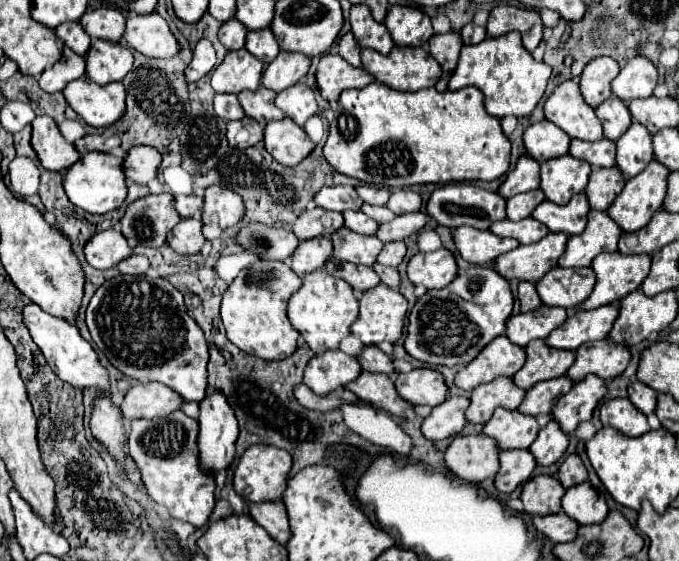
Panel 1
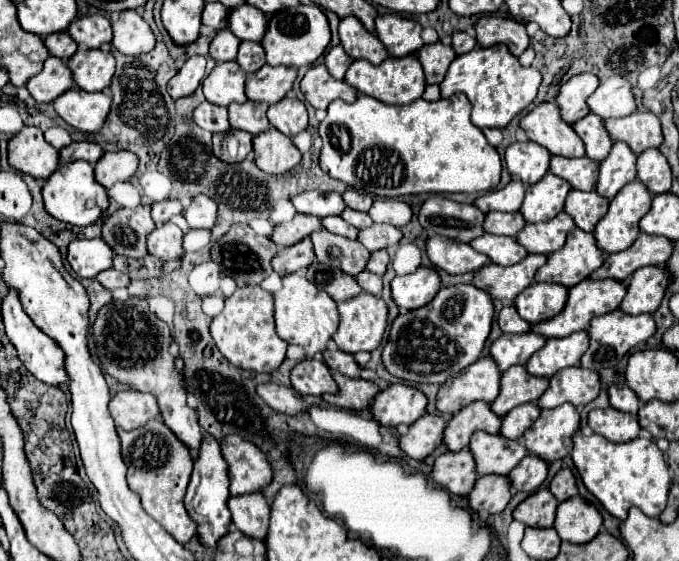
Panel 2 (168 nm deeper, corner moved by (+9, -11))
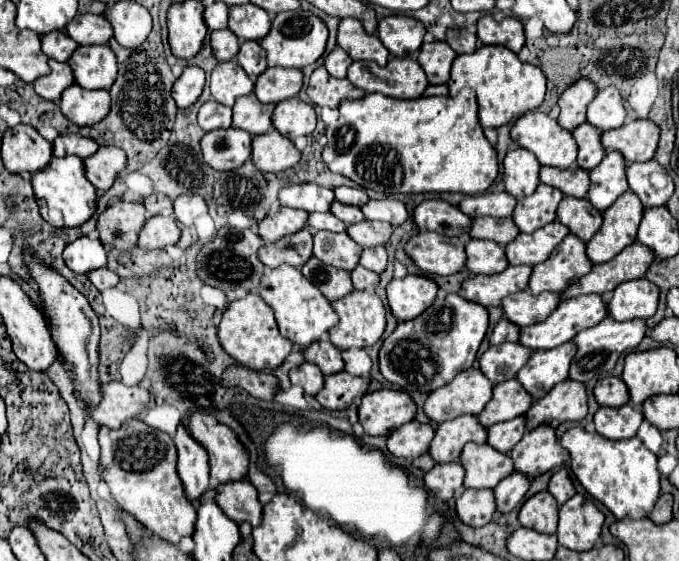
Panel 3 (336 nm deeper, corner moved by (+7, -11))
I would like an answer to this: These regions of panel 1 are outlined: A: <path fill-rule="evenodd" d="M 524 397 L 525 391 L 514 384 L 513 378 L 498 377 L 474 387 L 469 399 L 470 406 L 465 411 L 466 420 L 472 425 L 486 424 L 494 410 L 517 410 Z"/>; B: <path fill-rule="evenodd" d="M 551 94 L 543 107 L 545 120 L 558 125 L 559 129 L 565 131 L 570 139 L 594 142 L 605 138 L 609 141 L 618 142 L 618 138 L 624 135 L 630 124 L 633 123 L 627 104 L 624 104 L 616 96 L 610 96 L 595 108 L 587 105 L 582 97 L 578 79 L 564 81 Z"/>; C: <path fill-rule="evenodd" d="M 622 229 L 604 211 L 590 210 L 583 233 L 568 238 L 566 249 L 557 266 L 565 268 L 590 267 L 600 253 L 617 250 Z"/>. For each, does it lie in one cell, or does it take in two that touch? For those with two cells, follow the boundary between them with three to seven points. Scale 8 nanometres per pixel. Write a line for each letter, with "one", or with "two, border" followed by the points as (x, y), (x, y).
A: one
B: two, border (594, 108), (593, 111), (601, 124), (604, 137)
C: one

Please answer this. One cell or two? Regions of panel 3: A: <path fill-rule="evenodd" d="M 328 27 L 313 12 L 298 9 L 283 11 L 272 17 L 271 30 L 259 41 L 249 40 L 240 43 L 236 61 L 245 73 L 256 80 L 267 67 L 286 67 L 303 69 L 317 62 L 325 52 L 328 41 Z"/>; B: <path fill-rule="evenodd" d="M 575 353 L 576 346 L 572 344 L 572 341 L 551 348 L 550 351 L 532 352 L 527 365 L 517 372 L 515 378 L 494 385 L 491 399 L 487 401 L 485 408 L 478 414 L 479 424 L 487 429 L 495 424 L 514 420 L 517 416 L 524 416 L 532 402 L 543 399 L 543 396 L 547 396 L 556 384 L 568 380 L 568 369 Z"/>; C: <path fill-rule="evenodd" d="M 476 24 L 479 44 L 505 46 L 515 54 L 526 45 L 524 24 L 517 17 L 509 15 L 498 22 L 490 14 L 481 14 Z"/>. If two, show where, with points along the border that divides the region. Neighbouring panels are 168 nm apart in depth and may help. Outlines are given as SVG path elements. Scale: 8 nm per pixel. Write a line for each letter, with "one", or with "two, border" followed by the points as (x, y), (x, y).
A: two, border (259, 41), (258, 43), (266, 53), (268, 66)
B: two, border (515, 378), (523, 389), (534, 400)
C: one

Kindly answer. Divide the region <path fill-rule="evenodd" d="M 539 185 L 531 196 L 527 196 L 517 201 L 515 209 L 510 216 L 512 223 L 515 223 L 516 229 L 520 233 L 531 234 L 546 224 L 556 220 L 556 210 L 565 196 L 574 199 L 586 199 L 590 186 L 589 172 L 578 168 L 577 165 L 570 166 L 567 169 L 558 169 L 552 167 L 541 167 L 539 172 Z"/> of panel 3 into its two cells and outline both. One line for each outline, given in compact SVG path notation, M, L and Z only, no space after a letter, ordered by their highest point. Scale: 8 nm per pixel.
M577 165L567 169L541 167L539 181L560 191L564 197L570 196L574 199L586 199L590 186L589 172Z
M539 183L531 196L517 201L510 219L520 233L531 234L556 220L556 210L563 197L555 188Z

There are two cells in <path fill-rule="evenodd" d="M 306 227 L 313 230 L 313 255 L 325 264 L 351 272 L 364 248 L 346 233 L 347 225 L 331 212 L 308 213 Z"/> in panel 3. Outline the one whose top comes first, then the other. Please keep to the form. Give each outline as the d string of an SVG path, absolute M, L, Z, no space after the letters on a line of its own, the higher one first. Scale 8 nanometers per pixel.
M331 212L308 213L306 227L313 232L327 230L330 232L346 232L347 225Z
M320 230L313 235L313 255L321 262L347 272L359 265L364 248L351 240L346 232Z

